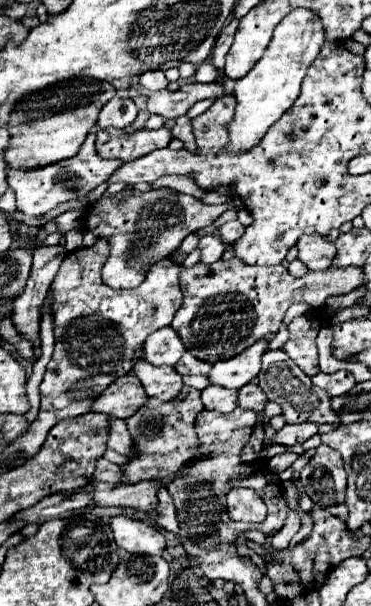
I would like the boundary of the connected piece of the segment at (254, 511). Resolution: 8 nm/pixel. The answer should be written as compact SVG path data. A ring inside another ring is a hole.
M236 489L226 497L226 511L232 521L260 523L266 519L266 505L252 489Z

